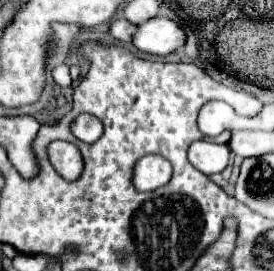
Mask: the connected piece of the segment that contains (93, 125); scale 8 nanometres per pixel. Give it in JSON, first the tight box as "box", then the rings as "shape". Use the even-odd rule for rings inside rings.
{"box":[70,114,103,144],"shape":[[[90,114],[79,116],[76,121],[71,123],[70,128],[75,137],[89,144],[97,141],[103,134],[102,123]]]}

